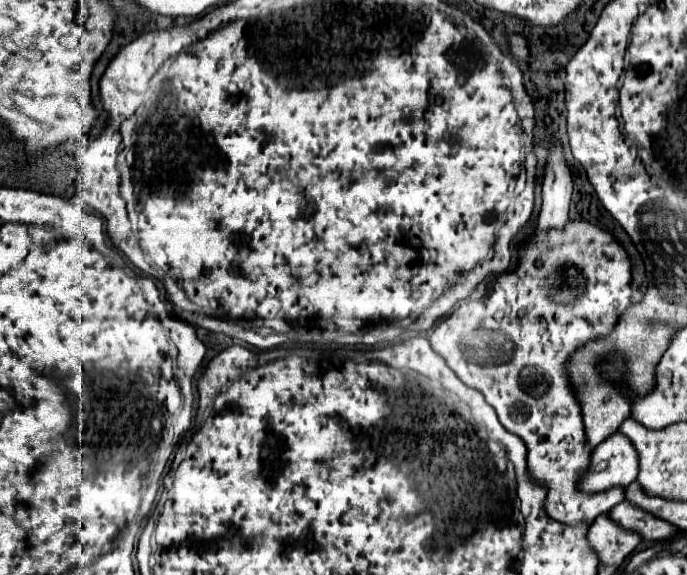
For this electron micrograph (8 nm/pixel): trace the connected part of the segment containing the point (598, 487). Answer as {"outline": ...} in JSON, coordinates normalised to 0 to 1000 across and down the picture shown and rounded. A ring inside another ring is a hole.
{"outline":[[[897,750],[865,781],[862,809],[850,826],[850,837],[844,837],[844,850],[868,857],[897,843],[914,847],[926,833],[926,823],[929,823],[926,784],[920,781],[914,760]],[[873,805],[882,805],[882,812],[868,819]]]}

